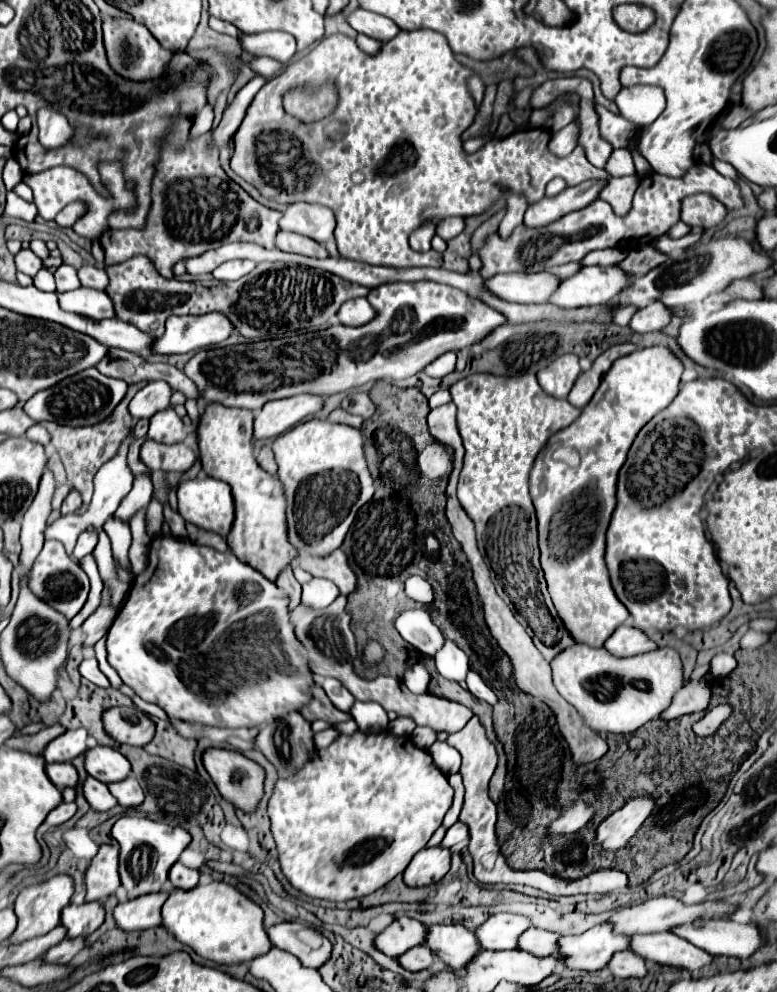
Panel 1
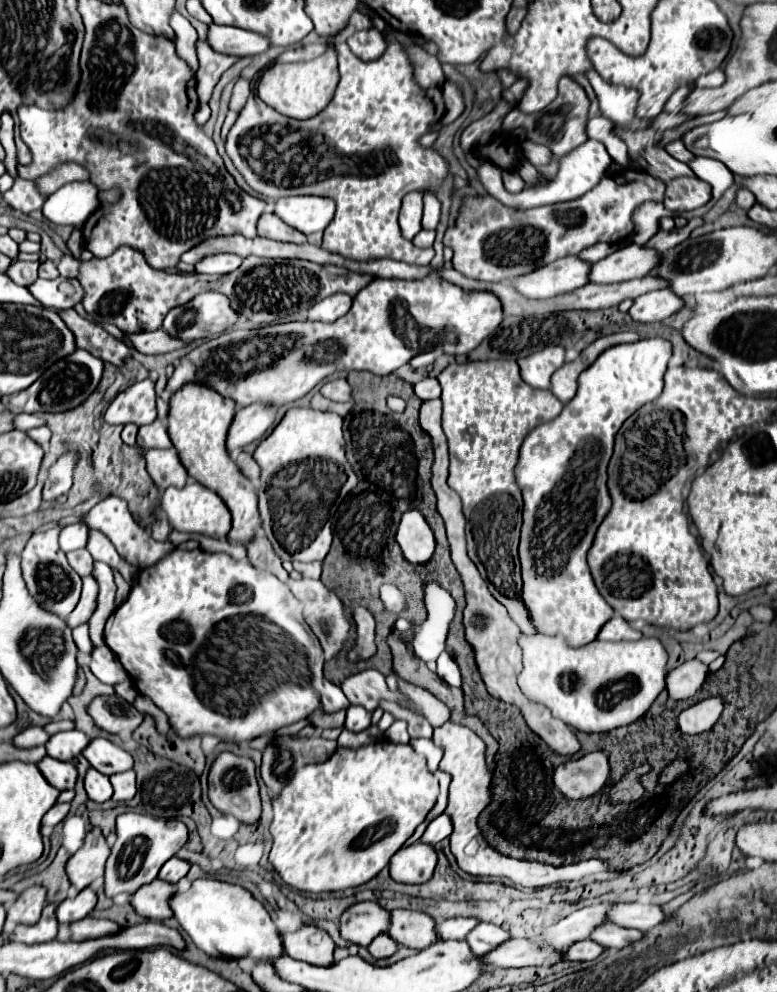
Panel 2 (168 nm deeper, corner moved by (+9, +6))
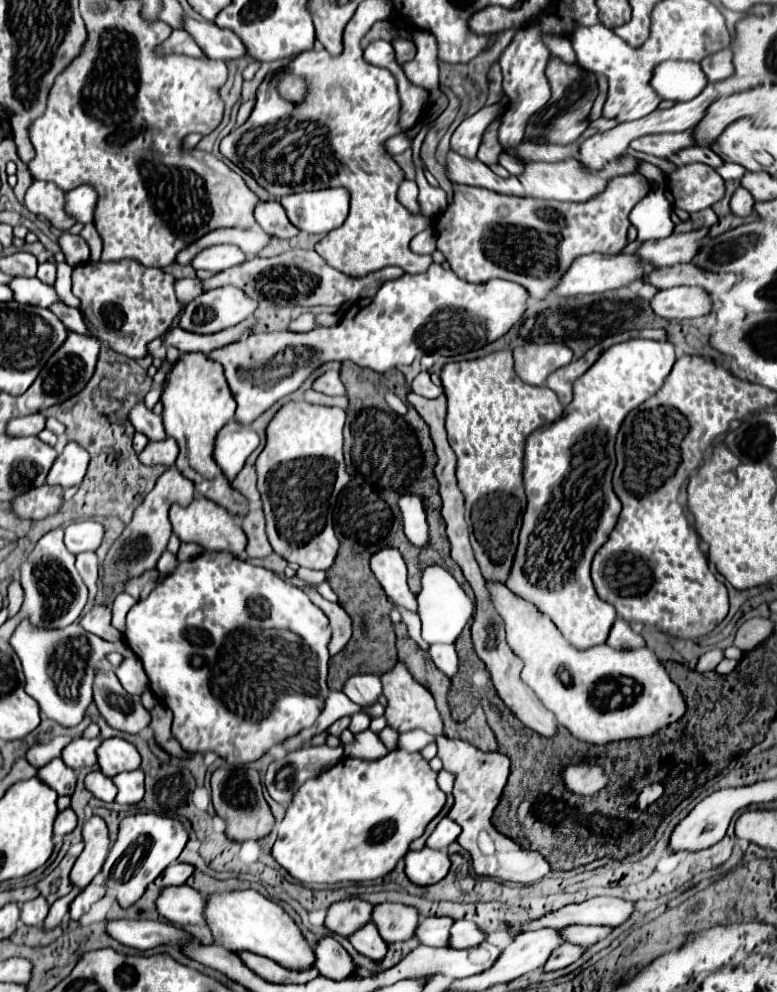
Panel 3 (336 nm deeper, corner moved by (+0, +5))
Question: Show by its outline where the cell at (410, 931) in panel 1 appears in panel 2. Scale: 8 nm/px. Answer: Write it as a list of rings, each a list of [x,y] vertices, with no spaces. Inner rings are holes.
[[[356,902],[346,908],[338,920],[338,928],[344,940],[368,946],[374,934],[386,932],[388,912],[378,902]]]

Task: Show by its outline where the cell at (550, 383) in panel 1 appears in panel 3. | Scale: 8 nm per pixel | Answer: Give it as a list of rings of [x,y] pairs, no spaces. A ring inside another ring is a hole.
[[[559,343],[523,345],[513,349],[515,371],[529,385],[545,385],[547,375],[565,367],[573,359],[573,351]]]

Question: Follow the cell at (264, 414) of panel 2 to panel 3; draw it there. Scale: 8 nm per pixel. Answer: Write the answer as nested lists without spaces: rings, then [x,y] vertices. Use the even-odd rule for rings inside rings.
[[[237,419],[227,423],[215,441],[215,461],[231,481],[243,467],[245,459],[259,447],[259,435],[251,425],[241,425]]]

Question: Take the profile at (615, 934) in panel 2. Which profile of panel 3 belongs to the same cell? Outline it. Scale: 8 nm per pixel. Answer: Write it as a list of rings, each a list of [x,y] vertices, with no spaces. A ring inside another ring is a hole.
[[[571,925],[567,929],[563,929],[563,935],[565,935],[565,941],[569,943],[575,943],[575,945],[583,945],[583,947],[589,947],[589,945],[595,945],[597,941],[605,939],[613,929],[611,927],[583,927],[583,925]]]

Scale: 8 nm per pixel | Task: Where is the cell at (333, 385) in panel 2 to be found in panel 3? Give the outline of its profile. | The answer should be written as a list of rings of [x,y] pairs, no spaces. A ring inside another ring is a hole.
[[[327,371],[325,375],[321,375],[313,383],[313,389],[321,391],[321,393],[327,393],[327,395],[345,395],[345,385],[343,385],[337,371]]]

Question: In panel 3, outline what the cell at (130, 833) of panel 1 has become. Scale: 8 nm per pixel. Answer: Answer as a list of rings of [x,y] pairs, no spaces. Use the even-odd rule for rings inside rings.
[[[137,813],[129,815],[121,821],[119,835],[115,845],[111,847],[101,873],[107,879],[107,887],[115,889],[117,901],[121,907],[131,907],[147,889],[151,881],[155,881],[167,865],[177,861],[181,851],[189,841],[189,833],[183,823],[171,817],[161,817],[155,813]]]

